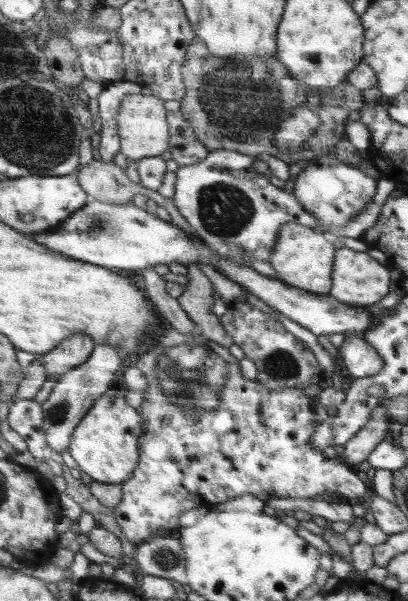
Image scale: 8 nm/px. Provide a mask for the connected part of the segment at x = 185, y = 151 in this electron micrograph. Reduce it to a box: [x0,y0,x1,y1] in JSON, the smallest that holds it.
[170,111,209,167]

